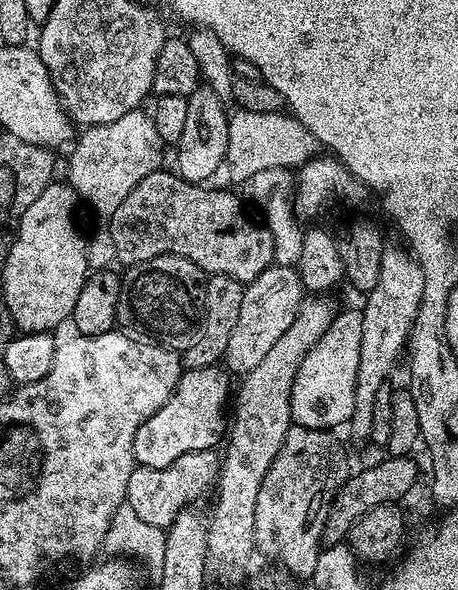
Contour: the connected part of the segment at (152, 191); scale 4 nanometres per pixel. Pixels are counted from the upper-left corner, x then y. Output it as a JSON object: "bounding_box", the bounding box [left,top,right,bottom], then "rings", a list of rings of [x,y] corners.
{"bounding_box":[108,168,275,284],"rings":[[[166,168],[154,170],[116,208],[114,214],[109,215],[108,229],[112,236],[112,244],[116,244],[116,259],[123,262],[123,267],[129,268],[152,260],[161,254],[175,254],[192,260],[207,275],[227,274],[232,280],[243,284],[256,280],[260,272],[275,265],[273,236],[269,228],[257,218],[249,218],[242,202],[230,190],[205,190],[202,184],[186,182],[177,172],[169,174]]]}

